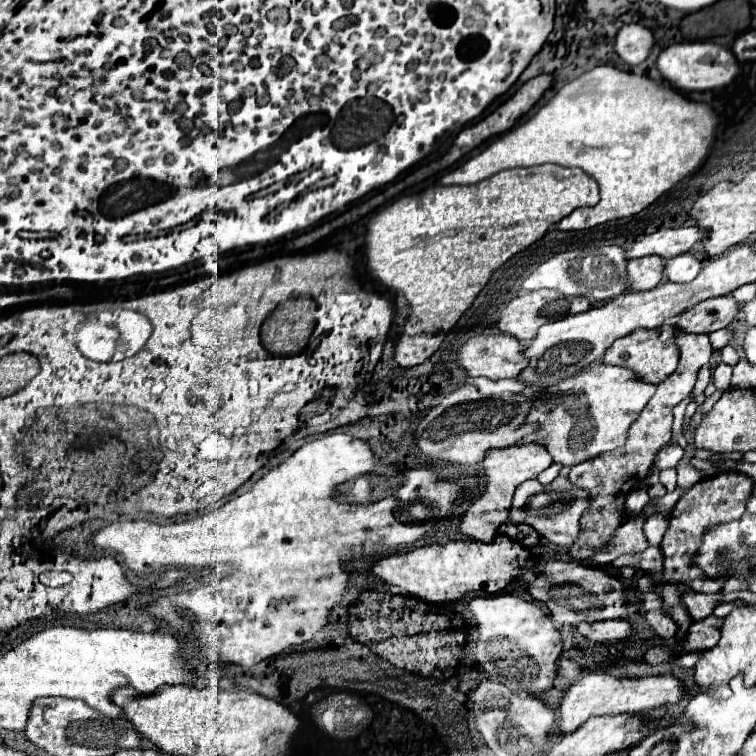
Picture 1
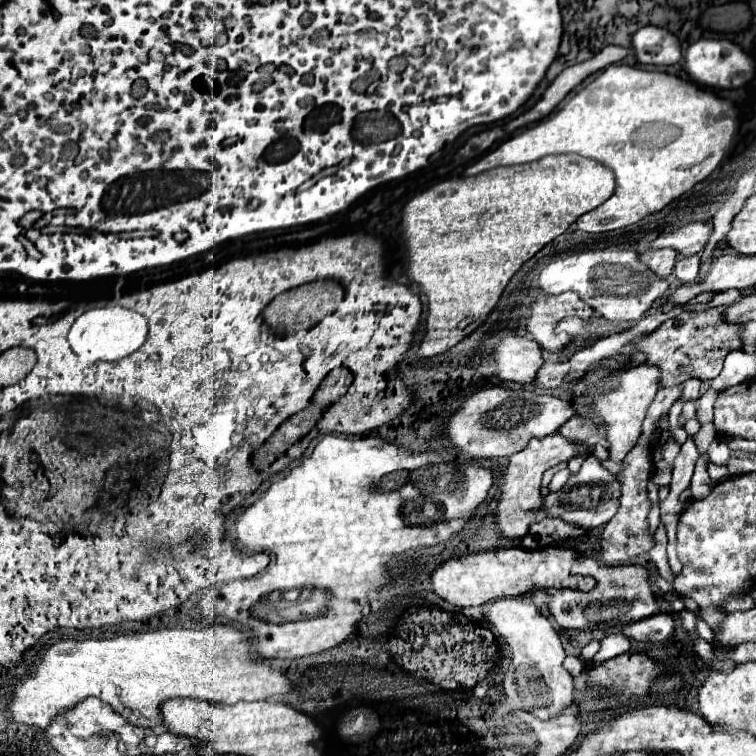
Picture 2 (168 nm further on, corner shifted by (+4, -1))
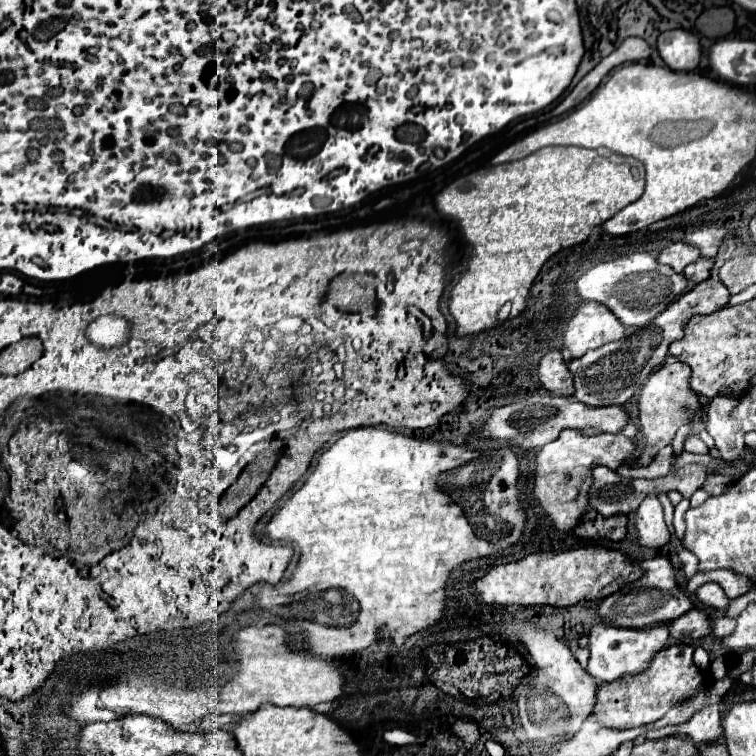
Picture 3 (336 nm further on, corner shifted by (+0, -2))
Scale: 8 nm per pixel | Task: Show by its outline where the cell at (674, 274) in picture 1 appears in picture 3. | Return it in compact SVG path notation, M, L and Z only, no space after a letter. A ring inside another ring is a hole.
M701 258L699 262L687 266L683 274L685 274L691 282L699 284L699 282L703 282L703 280L707 280L707 278L711 276L711 268L713 268L713 264L715 264L715 260L711 260L711 258Z

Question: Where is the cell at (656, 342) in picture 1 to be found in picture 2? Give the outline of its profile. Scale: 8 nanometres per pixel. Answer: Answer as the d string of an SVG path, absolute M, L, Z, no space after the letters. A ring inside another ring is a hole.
M715 307L703 313L683 313L637 341L637 351L647 357L649 365L655 365L661 371L661 387L679 385L689 377L715 379L723 369L725 355L731 349L741 349L739 327L727 325L723 317L719 317L723 309L725 307Z

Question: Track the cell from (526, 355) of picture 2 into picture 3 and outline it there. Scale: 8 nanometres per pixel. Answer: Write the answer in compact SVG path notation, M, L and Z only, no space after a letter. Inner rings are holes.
M551 350L541 358L539 364L541 384L555 396L573 396L573 374L569 372L559 350Z

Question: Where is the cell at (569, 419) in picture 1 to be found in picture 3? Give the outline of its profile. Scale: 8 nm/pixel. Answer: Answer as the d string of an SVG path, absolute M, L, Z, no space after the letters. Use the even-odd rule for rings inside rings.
M669 360L651 372L651 378L645 382L639 396L639 426L641 426L645 448L643 448L643 456L633 466L649 464L653 460L651 454L653 452L659 454L661 448L669 446L675 438L675 432L681 426L705 418L707 402L703 402L703 398L699 398L699 394L691 390L689 378L691 378L691 368L677 360Z

